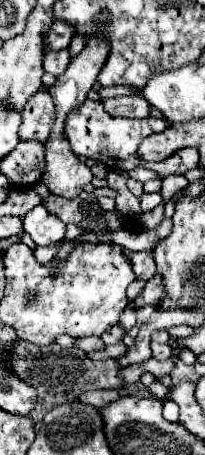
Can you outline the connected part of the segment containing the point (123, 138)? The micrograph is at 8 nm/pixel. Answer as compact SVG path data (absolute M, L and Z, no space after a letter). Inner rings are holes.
M86 99L78 109L68 113L66 125L64 125L64 135L66 135L70 149L76 157L94 159L96 163L106 165L110 171L130 171L136 167L148 167L148 169L156 171L156 169L160 169L160 163L142 163L142 159L138 159L136 151L138 151L138 145L142 143L142 139L146 139L152 133L160 133L164 129L168 129L166 119L110 117L104 111L102 101Z

